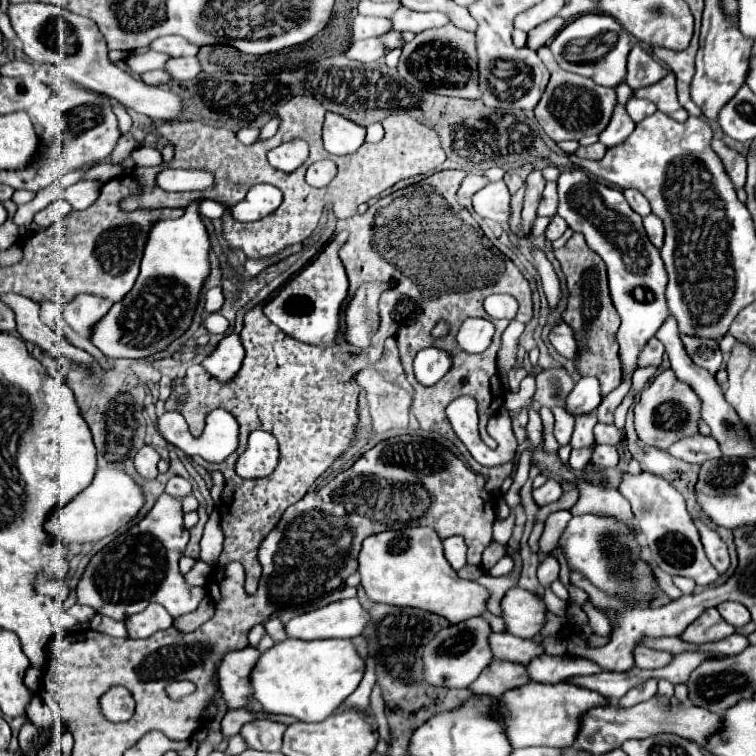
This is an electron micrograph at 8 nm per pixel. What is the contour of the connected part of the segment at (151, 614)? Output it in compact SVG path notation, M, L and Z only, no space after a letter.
M150 604L144 612L128 616L128 620L124 620L130 638L148 638L158 630L170 628L172 622L174 618L168 616L168 612L160 604Z

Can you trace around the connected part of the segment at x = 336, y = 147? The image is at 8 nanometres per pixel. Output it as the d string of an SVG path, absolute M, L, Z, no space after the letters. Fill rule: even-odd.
M328 112L326 114L326 122L324 122L324 148L330 154L336 156L344 156L344 154L352 154L356 152L362 142L364 142L364 134L366 130L338 114Z

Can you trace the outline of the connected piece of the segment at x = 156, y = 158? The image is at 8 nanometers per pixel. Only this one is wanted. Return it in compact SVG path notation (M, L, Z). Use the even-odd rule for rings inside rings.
M140 146L130 153L134 162L134 168L142 168L142 166L158 166L158 162L162 162L162 154L158 152L158 148L154 146Z

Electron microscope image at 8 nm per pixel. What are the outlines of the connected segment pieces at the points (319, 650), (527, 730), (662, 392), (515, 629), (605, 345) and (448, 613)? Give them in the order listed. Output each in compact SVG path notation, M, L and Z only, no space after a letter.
M288 638L282 644L272 646L268 652L264 652L258 660L258 664L252 670L252 688L254 688L254 700L262 704L266 712L272 714L286 714L300 722L320 722L326 720L338 706L358 688L360 680L364 676L364 660L360 658L356 646L350 640L296 640Z
M530 682L526 686L514 688L502 694L506 702L506 710L498 720L506 726L506 734L514 748L528 748L528 746L556 746L566 748L576 742L582 716L594 706L610 704L610 698L602 698L598 692L580 688L576 684L536 684Z
M664 370L654 378L648 388L642 390L640 400L634 406L634 422L642 442L660 450L668 450L672 442L682 440L684 436L694 436L698 432L700 398L696 396L696 392L692 392L688 384L678 380L672 370Z
M518 586L510 588L502 598L504 622L510 634L518 638L534 638L546 624L548 608L542 596L522 590Z
M572 234L572 238L560 250L554 250L556 260L562 266L568 286L568 304L562 314L562 320L572 326L576 342L578 342L578 356L576 356L576 370L580 376L594 376L600 382L600 392L606 396L620 384L620 360L618 360L618 342L616 332L620 326L620 316L610 300L606 266L602 258L592 252L582 234Z
M416 526L368 536L362 544L358 562L362 586L374 602L430 610L448 618L452 624L486 612L490 592L478 582L462 580L456 574L444 556L442 538L432 528Z

